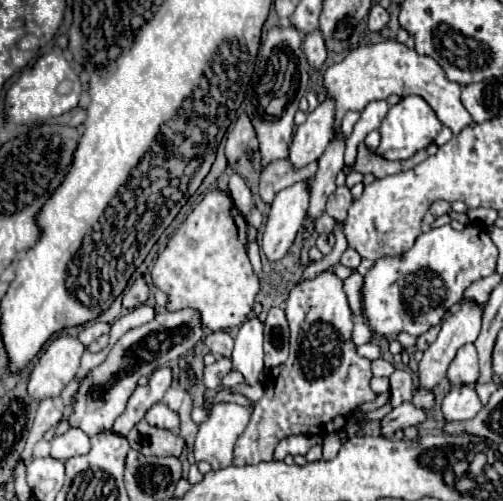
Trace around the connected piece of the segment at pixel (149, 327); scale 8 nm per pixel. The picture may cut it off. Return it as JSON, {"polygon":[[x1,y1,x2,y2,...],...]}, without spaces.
{"polygon":[[191,308,183,312,163,312,157,314,151,322,129,330,123,334,115,346,109,350,107,358,83,374,79,382,79,390,73,398,73,412,67,418,69,426,81,428,87,436,95,436,99,432,111,430,113,422,123,414,129,396,133,394,141,376,151,376,151,372,159,366,165,366,171,360,181,358,187,350,191,350,203,336,203,328,199,324,199,316,191,312]]}

